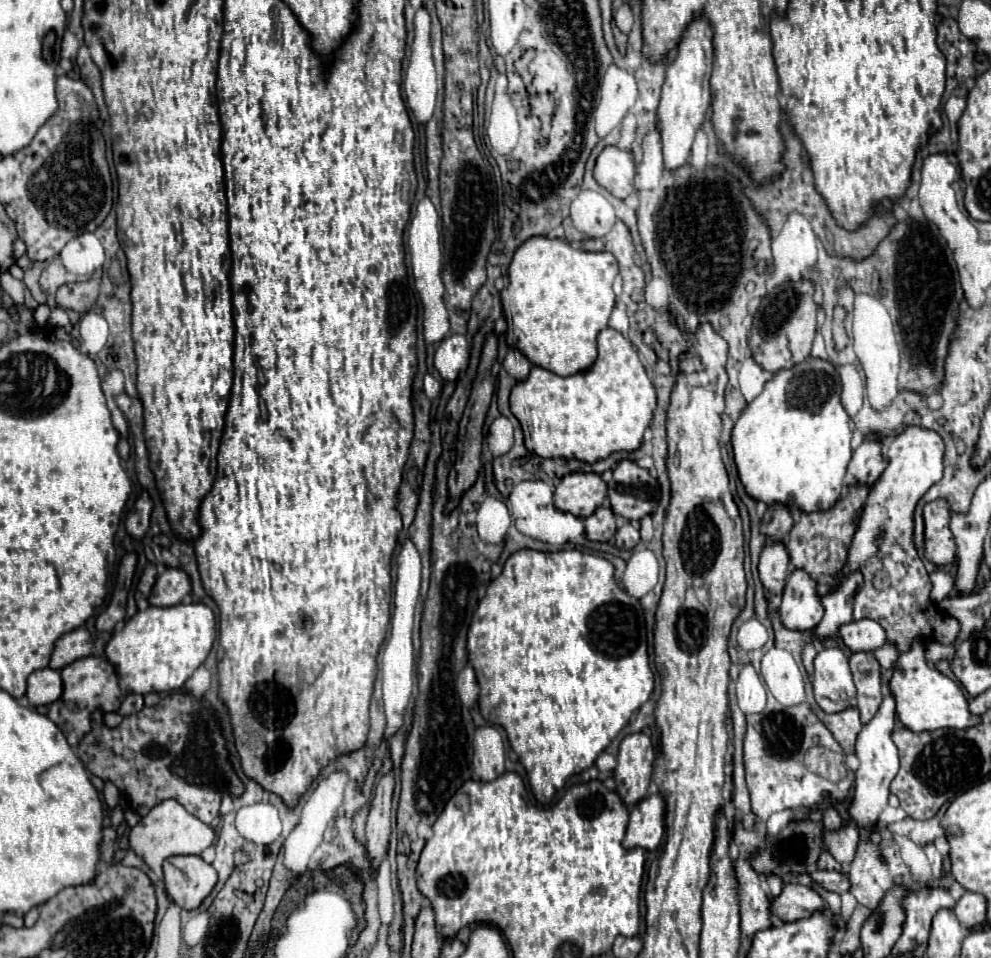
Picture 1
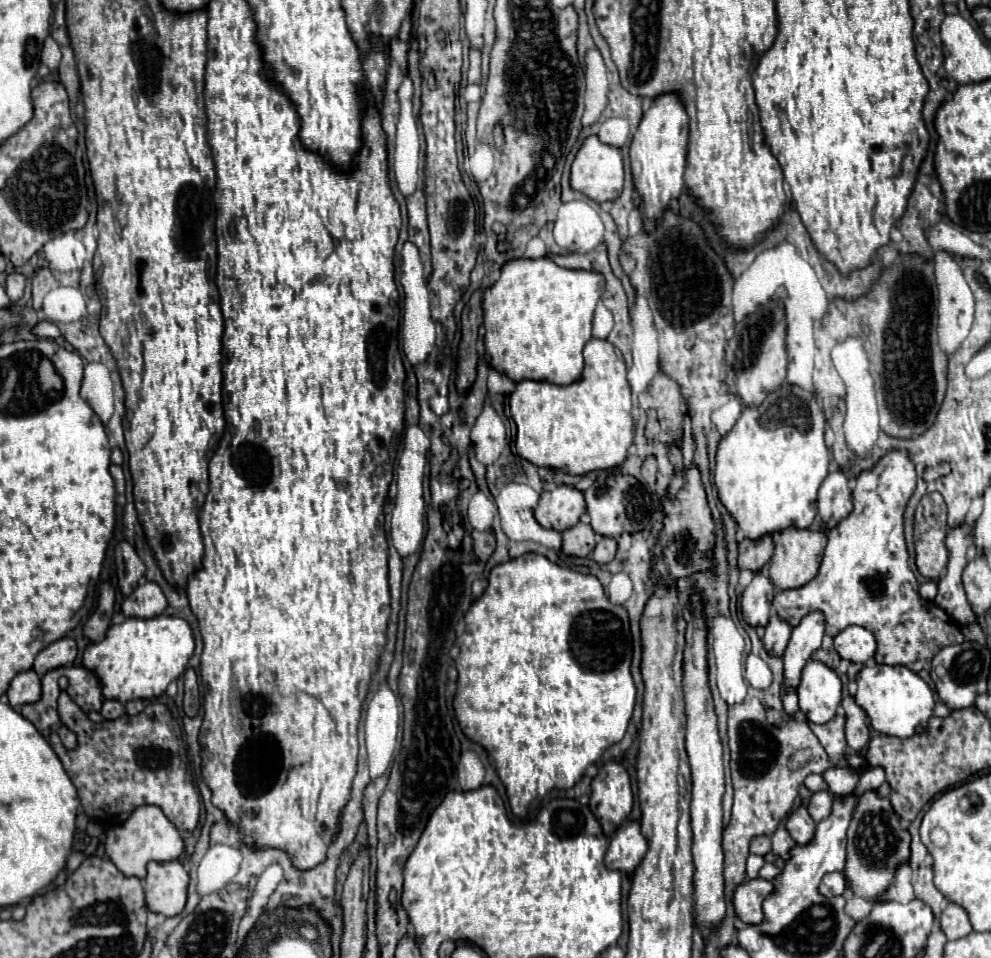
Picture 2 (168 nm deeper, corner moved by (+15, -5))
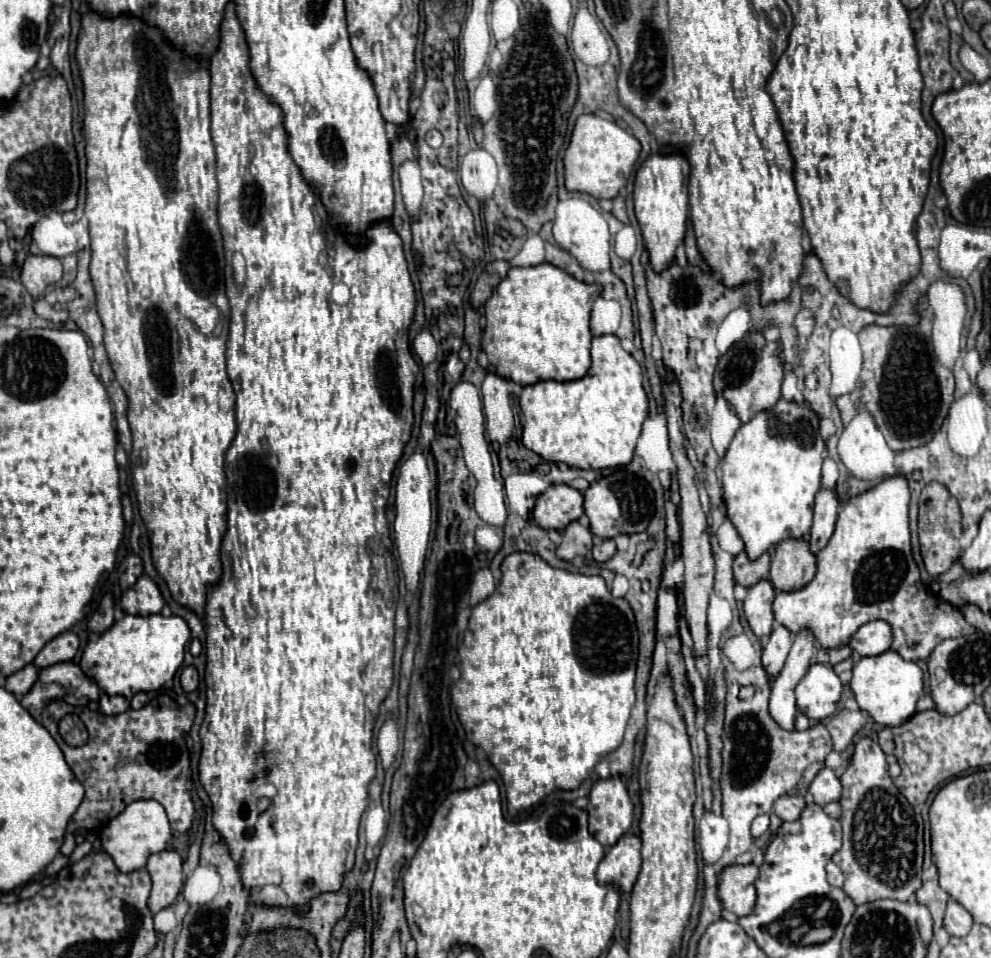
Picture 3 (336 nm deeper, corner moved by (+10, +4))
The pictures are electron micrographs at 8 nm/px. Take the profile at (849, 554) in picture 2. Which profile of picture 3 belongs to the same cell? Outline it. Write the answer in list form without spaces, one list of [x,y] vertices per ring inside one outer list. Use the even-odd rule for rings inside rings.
[[[885,477],[879,485],[859,493],[857,497],[847,499],[841,505],[837,527],[825,549],[817,553],[817,575],[815,579],[797,589],[797,591],[779,591],[773,601],[773,613],[779,625],[785,625],[791,633],[799,633],[801,629],[813,631],[821,647],[833,649],[845,645],[851,635],[865,623],[881,619],[889,623],[893,629],[891,649],[897,651],[905,661],[921,661],[929,659],[935,645],[945,639],[971,635],[975,629],[969,625],[959,611],[959,607],[941,601],[941,597],[931,595],[931,591],[923,585],[919,577],[919,567],[911,555],[911,537],[909,537],[909,521],[907,521],[907,505],[909,505],[909,483],[905,477]]]

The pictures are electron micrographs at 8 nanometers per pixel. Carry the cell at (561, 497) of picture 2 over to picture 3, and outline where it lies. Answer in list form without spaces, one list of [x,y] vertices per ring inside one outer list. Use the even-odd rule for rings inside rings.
[[[559,483],[549,485],[545,493],[537,497],[533,509],[533,519],[543,529],[563,531],[571,521],[577,521],[583,515],[583,493]]]

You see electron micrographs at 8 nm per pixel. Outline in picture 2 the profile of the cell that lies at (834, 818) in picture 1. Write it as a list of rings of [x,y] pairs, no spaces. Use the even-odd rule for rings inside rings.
[[[814,792],[808,802],[808,812],[816,822],[828,818],[832,812],[832,796],[828,792]]]

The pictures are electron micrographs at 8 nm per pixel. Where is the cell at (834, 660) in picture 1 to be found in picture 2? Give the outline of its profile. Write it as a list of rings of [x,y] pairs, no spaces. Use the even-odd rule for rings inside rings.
[[[810,660],[802,670],[802,680],[796,688],[798,706],[814,724],[826,724],[834,718],[842,702],[842,682],[834,670],[818,660]]]

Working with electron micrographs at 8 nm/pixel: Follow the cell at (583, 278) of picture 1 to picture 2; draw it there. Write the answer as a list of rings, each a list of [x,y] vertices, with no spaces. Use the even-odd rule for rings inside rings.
[[[548,258],[512,260],[504,264],[500,278],[484,292],[484,348],[490,368],[506,374],[512,382],[536,380],[552,384],[572,384],[580,378],[584,360],[582,348],[592,338],[592,316],[602,294],[602,274],[586,270],[566,270]]]

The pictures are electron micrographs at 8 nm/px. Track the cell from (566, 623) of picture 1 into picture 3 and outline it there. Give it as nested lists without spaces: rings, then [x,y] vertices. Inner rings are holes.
[[[511,553],[509,557],[505,557],[505,561],[501,563],[501,583],[497,585],[495,593],[471,609],[465,639],[463,645],[459,647],[461,677],[451,689],[451,701],[457,709],[467,739],[477,747],[483,747],[493,767],[501,773],[507,793],[507,811],[511,817],[523,813],[525,809],[529,809],[531,805],[535,805],[555,789],[577,789],[581,781],[597,765],[597,761],[601,761],[607,753],[617,749],[625,733],[625,725],[629,721],[631,709],[635,705],[633,683],[635,683],[635,665],[637,665],[637,643],[639,643],[639,635],[629,603],[625,599],[615,599],[609,593],[603,577],[553,569],[541,557],[533,557],[533,553]]]

